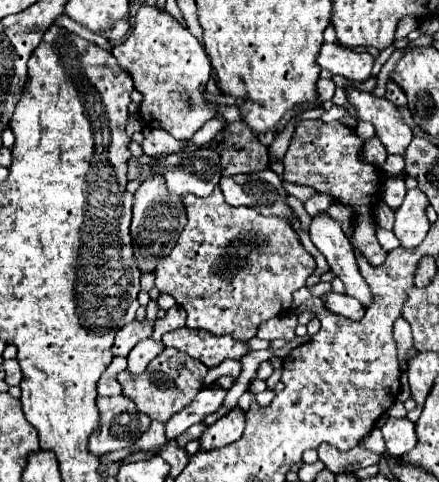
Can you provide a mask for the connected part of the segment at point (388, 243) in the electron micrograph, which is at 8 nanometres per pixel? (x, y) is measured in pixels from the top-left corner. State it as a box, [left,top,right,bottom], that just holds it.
[376,225,400,251]

